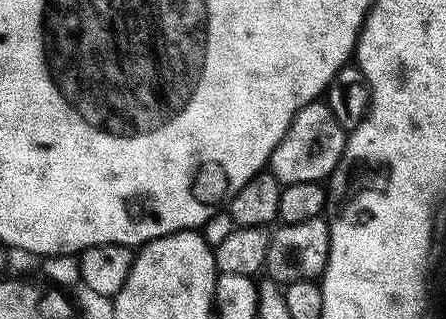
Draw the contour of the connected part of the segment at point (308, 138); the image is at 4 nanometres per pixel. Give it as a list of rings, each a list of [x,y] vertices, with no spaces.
[[[316,102],[297,110],[289,130],[273,150],[269,161],[269,171],[275,175],[280,184],[297,182],[323,182],[334,172],[347,145],[348,133],[337,122],[333,110],[326,102]]]

